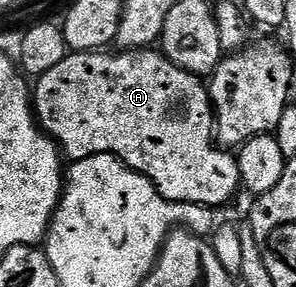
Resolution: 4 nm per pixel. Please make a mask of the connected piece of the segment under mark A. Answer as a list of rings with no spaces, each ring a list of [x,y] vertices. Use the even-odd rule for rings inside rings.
[[[151,47],[148,49],[127,49],[125,51],[114,51],[114,54],[110,54],[110,51],[95,51],[92,53],[75,53],[73,51],[67,52],[64,59],[60,59],[60,63],[56,63],[56,67],[52,67],[52,71],[48,71],[43,77],[37,78],[32,85],[32,104],[34,107],[34,115],[38,118],[38,124],[46,130],[54,139],[54,144],[58,146],[59,150],[71,162],[79,161],[80,159],[88,159],[92,155],[100,155],[101,153],[110,153],[113,157],[119,157],[126,166],[130,169],[136,170],[137,173],[142,173],[150,180],[158,189],[158,194],[164,198],[165,201],[183,201],[189,205],[204,205],[207,207],[219,207],[218,205],[226,205],[233,199],[237,193],[240,193],[242,189],[242,180],[240,179],[240,167],[238,166],[237,156],[233,152],[227,151],[225,148],[219,147],[216,144],[216,122],[214,119],[214,104],[210,101],[210,90],[207,82],[201,77],[197,77],[194,73],[190,73],[187,69],[181,69],[180,66],[172,64],[171,61],[166,58],[165,53],[159,51],[157,48]]]

